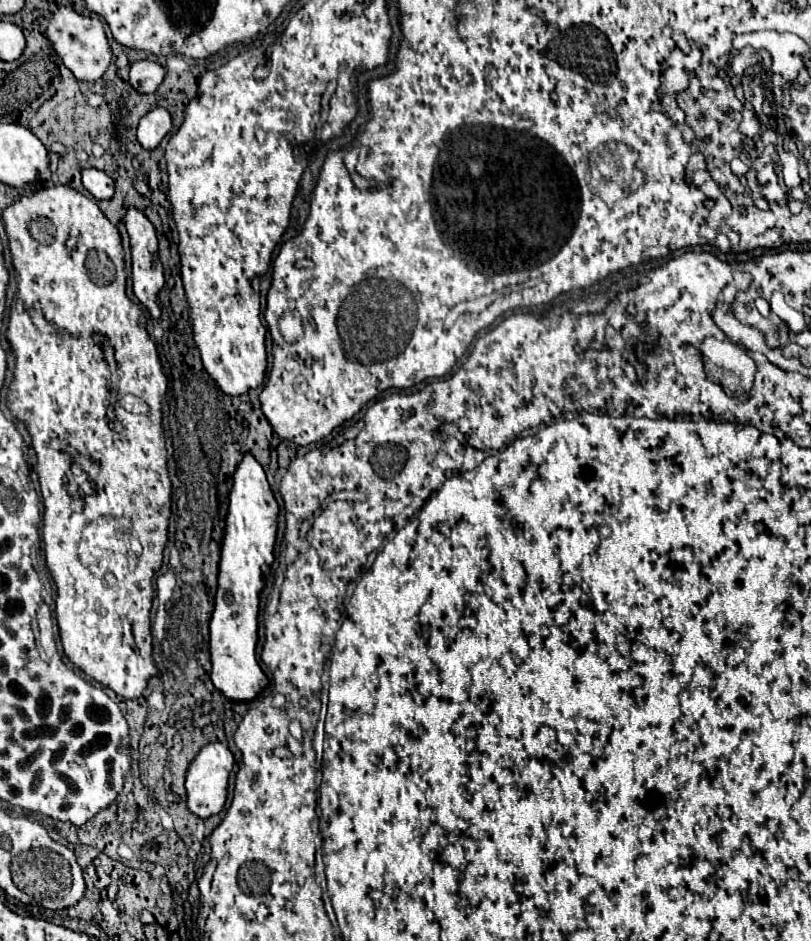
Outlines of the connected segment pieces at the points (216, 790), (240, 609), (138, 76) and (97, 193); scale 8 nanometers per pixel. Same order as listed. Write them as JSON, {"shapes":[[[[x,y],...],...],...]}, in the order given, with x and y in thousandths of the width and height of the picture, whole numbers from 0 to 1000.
{"shapes":[[[[255,790],[243,804],[236,809],[231,824],[228,824],[228,838],[231,838],[231,858],[236,864],[240,864],[248,870],[255,870],[265,864],[270,864],[280,849],[280,832],[282,821],[287,817],[287,802],[280,792],[275,790]]],[[[302,481],[287,503],[287,518],[282,526],[282,543],[273,575],[270,596],[270,626],[265,632],[265,647],[260,654],[260,724],[285,745],[309,745],[329,728],[332,722],[317,705],[317,654],[319,630],[324,626],[324,603],[337,598],[337,581],[342,569],[344,537],[329,513],[319,490]]],[[[176,63],[176,65],[169,65],[162,69],[159,88],[169,99],[184,101],[196,95],[196,90],[201,88],[201,82],[203,82],[203,73],[196,67]]],[[[107,180],[102,182],[102,199],[122,214],[137,211],[142,205],[142,197],[139,190],[132,188],[127,182],[122,180]]]]}

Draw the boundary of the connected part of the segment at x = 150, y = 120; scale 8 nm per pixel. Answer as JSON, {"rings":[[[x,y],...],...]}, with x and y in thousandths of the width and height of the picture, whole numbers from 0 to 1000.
{"rings":[[[191,114],[174,126],[169,135],[169,148],[179,158],[189,160],[201,150],[201,146],[211,139],[211,135],[213,131],[208,118],[201,114]]]}

